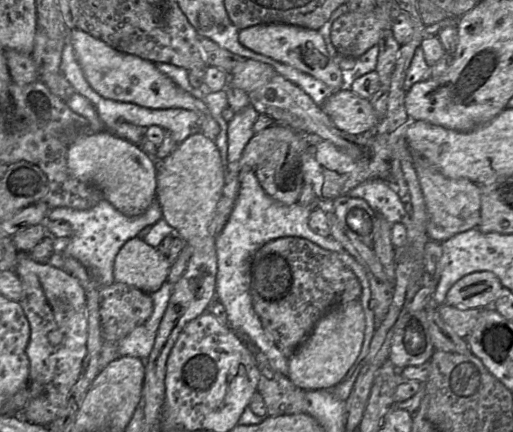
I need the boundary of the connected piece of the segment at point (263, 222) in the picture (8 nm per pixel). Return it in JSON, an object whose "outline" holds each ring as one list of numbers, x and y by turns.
{"outline":[[255,170,249,171,243,178,238,197,234,204,230,217,223,230,216,238,217,250,217,275,215,295,224,307,230,322,230,328,236,332,243,341,261,351,269,360,270,364,283,375,288,376,288,358,278,349,274,341,265,332,262,323,256,314,249,291,248,267,250,258,266,243,283,237,299,237,332,251,340,257,360,282,362,293,360,302,365,315,364,341,372,341,376,331,375,314,371,308,371,290,364,268,331,236,324,237,315,233,309,226,309,217,313,209,320,207,326,212,333,211,333,202,315,198,309,206,299,203,292,205,283,204,270,197,261,187]]}

